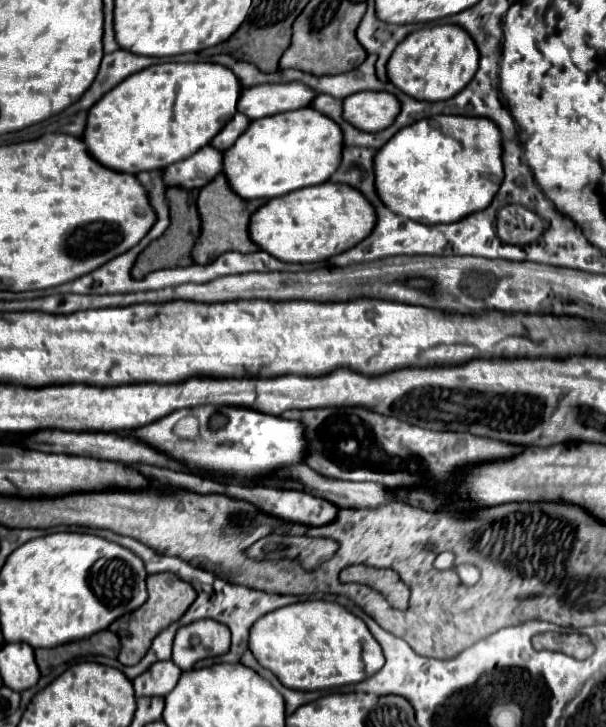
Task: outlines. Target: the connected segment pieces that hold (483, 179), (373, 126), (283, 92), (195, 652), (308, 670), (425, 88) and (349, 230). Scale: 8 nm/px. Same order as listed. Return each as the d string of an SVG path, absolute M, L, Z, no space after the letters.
M431 116L411 126L401 128L373 158L375 190L381 202L405 220L421 224L443 224L457 222L477 210L485 210L497 194L503 180L501 162L501 132L487 118L465 118L465 116Z
M357 92L343 100L343 120L365 132L385 130L397 112L399 102L389 92Z
M301 82L289 84L259 84L245 88L237 102L237 112L245 114L249 120L289 112L307 106L313 100L313 90Z
M197 620L177 630L173 642L173 662L183 670L191 670L203 658L215 658L229 652L231 636L225 624L215 620Z
M307 600L289 604L285 608L277 608L277 612L269 612L269 616L261 616L261 620L257 620L257 624L251 628L249 650L253 652L253 656L257 656L257 662L263 668L269 668L281 680L281 684L285 684L287 688L309 692L357 684L383 668L381 646L371 636L365 622L347 612L343 606L325 600Z
M431 26L409 34L387 62L389 80L415 100L441 102L461 92L477 72L479 52L473 38L459 26Z
M317 184L273 198L253 212L249 236L267 254L281 262L303 264L327 260L353 248L375 226L375 210L359 190L343 184Z

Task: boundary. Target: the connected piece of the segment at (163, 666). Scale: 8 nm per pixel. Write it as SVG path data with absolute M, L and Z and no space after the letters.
M155 662L147 672L143 672L141 676L137 676L133 680L133 688L135 688L135 696L159 696L165 698L177 684L181 676L181 670L171 662Z

